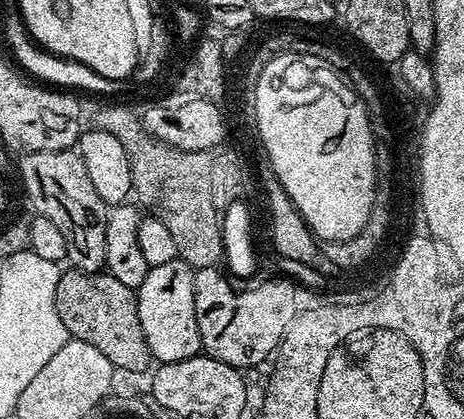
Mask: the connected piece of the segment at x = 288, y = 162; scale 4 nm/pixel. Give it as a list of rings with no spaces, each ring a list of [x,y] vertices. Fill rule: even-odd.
[[[293,59],[288,67],[284,65],[272,65],[266,63],[266,67],[262,67],[261,78],[258,79],[255,91],[256,101],[256,124],[254,126],[255,132],[260,132],[260,141],[264,144],[264,149],[268,152],[266,157],[267,164],[272,166],[272,170],[276,173],[276,178],[282,183],[282,187],[287,191],[289,199],[296,204],[296,209],[304,217],[304,222],[310,226],[312,232],[316,234],[320,241],[346,241],[352,236],[359,235],[362,231],[364,224],[367,222],[367,216],[370,215],[372,201],[375,199],[376,193],[376,167],[375,167],[375,147],[374,147],[374,136],[371,129],[371,123],[368,119],[367,107],[365,107],[360,96],[356,93],[355,89],[352,88],[351,84],[346,83],[345,78],[341,76],[335,69],[329,67],[324,63],[309,63],[304,59]],[[306,79],[316,79],[312,83],[318,83],[318,79],[330,79],[330,85],[334,89],[322,89],[322,83],[310,87],[306,83]],[[300,89],[308,89],[308,97],[300,95]],[[326,127],[328,135],[326,137],[314,137],[312,133],[314,131],[322,131]]]

